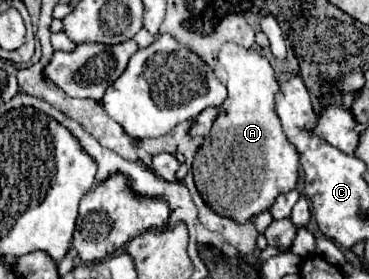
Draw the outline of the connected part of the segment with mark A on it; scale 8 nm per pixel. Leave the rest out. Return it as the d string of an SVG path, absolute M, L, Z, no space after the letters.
M226 43L220 49L220 65L228 75L228 99L220 105L220 115L212 125L210 137L202 143L194 157L192 175L204 201L224 217L234 217L234 221L250 221L258 213L270 209L278 195L288 193L298 183L300 153L286 139L280 117L276 113L276 93L280 93L280 83L270 61L254 49L244 49L234 43Z

